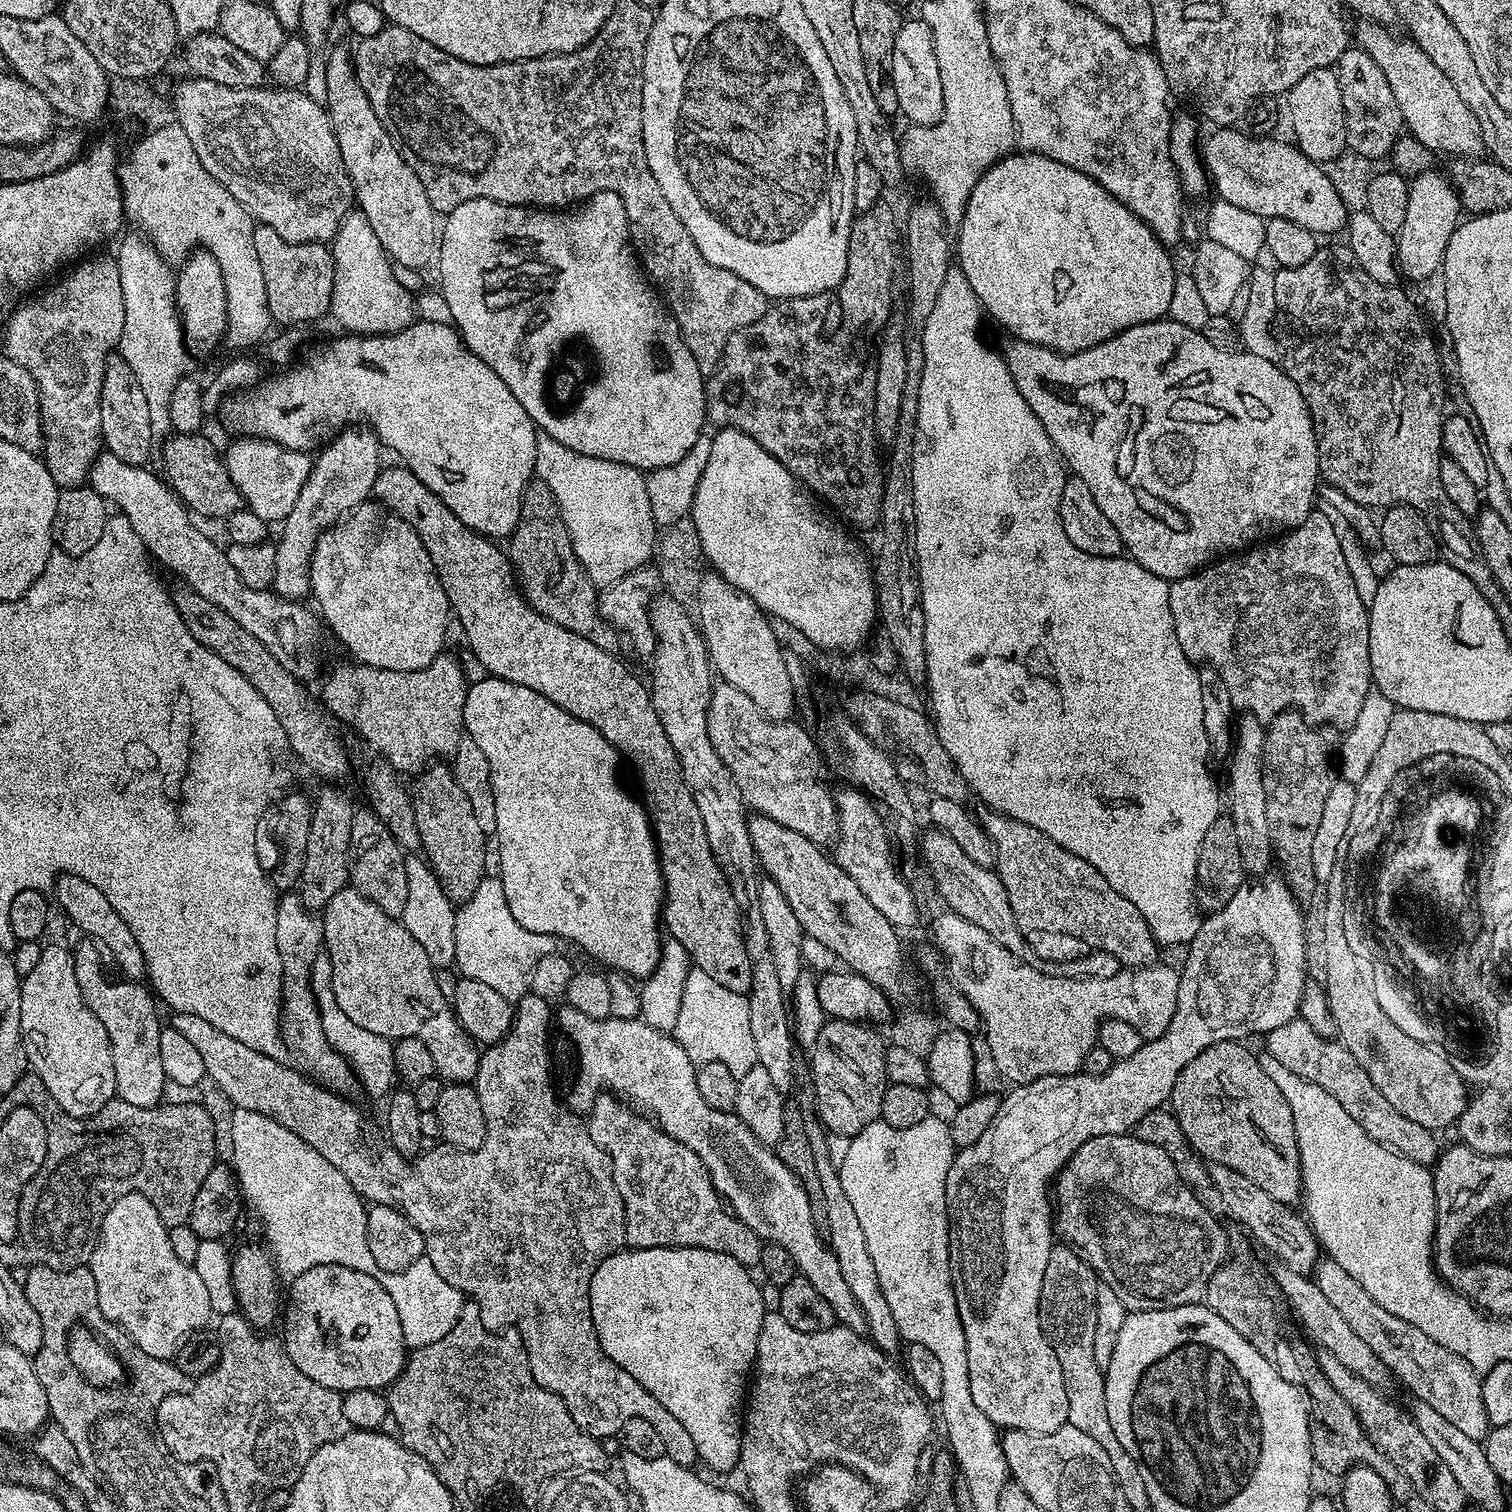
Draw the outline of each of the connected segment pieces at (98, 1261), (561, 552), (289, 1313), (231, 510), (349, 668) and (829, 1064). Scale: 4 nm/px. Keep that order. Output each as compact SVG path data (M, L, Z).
M140 1192L118 1198L118 1202L106 1210L106 1218L100 1227L100 1243L94 1250L90 1267L94 1274L94 1286L98 1290L98 1306L105 1321L109 1325L120 1324L121 1330L129 1336L127 1339L154 1358L172 1360L188 1338L207 1329L208 1319L213 1319L210 1293L206 1291L202 1278L198 1278L198 1270L174 1254L168 1227L162 1222L154 1202Z
M538 478L529 480L524 487L524 498L520 505L520 521L507 537L506 551L512 562L512 570L530 607L538 610L548 620L558 622L566 630L594 642L602 650L619 653L622 637L616 628L600 614L598 588L582 570L570 542L570 534L560 517L558 502Z
M314 1266L314 1270L306 1270L306 1274L295 1277L291 1281L292 1289L286 1292L286 1307L282 1312L282 1324L284 1320L284 1336L282 1335L282 1343L284 1349L290 1354L290 1358L294 1362L294 1366L298 1366L298 1370L302 1370L302 1374L306 1374L306 1378L314 1378L314 1382L318 1382L322 1386L326 1386L330 1390L341 1394L350 1390L358 1390L359 1388L379 1388L387 1389L400 1376L400 1371L404 1369L406 1359L406 1345L404 1343L404 1335L402 1334L402 1322L398 1314L398 1306L394 1306L394 1298L390 1298L390 1294L386 1294L386 1290L380 1284L379 1279L370 1274L362 1274L358 1270L350 1270L350 1266Z
M182 432L173 437L168 444L166 480L181 501L197 517L213 516L214 519L223 521L238 511L242 506L242 499L226 470L221 449L216 449L200 432Z
M438 655L434 658L434 662L430 662L430 666L409 672L382 670L355 662L340 664L337 668L330 669L328 677L324 680L323 707L345 729L348 727L353 728L356 732L361 732L384 755L381 757L391 764L397 773L419 774L433 762L451 757L452 751L458 746L460 737L465 735L464 707L470 681L464 675L461 661L448 655Z
M829 1019L810 1050L815 1113L831 1135L857 1136L866 1126L880 1119L882 1098L887 1090L886 1043L867 1023Z

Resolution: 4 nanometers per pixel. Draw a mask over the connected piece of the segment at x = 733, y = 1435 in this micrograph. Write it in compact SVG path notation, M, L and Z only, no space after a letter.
M625 1247L619 1252L610 1254L594 1270L594 1278L590 1282L590 1314L594 1318L594 1330L598 1334L598 1342L602 1350L626 1374L631 1374L686 1426L690 1438L694 1441L694 1450L696 1451L699 1463L705 1464L708 1468L713 1468L716 1472L728 1472L737 1467L740 1463L740 1447L744 1437L744 1421L746 1419L746 1389L750 1384L750 1373L753 1371L756 1363L756 1347L758 1346L758 1334L762 1330L762 1322L766 1305L764 1305L764 1296L760 1293L760 1288L756 1285L756 1280L751 1276L749 1269L740 1264L730 1254L718 1254L714 1250L702 1250L701 1248L629 1248Z

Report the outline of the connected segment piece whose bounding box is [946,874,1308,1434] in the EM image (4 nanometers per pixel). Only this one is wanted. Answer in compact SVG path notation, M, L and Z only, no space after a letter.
M1265 875L1259 882L1246 882L1234 894L1234 898L1230 898L1230 902L1226 902L1226 906L1222 906L1222 910L1205 915L1201 919L1199 930L1194 934L1191 944L1187 945L1188 957L1184 960L1184 968L1179 969L1178 1006L1174 1006L1174 1018L1170 1018L1170 1026L1166 1026L1166 1034L1162 1034L1156 1040L1145 1040L1137 1052L1130 1054L1130 1058L1113 1062L1104 1074L1089 1076L1081 1070L1074 1076L1047 1076L1046 1078L1038 1078L1029 1084L1009 1087L1007 1089L1009 1092L1003 1093L998 1106L998 1114L994 1114L990 1126L986 1126L986 1130L982 1130L982 1138L978 1138L978 1142L974 1142L974 1146L959 1149L956 1157L952 1159L950 1174L946 1174L946 1206L950 1217L948 1249L950 1250L952 1289L956 1295L956 1305L962 1322L962 1330L966 1334L966 1354L970 1368L970 1394L974 1398L978 1410L982 1410L982 1414L986 1414L986 1418L990 1418L990 1422L995 1424L997 1429L1050 1434L1068 1423L1070 1402L1066 1402L1066 1386L1062 1382L1062 1366L1058 1366L1058 1358L1054 1358L1054 1350L1048 1339L1044 1337L1044 1331L1040 1325L1042 1277L1046 1275L1046 1262L1050 1262L1050 1254L1054 1247L1054 1241L1052 1241L1052 1236L1054 1240L1054 1204L1050 1199L1050 1189L1063 1170L1064 1163L1076 1153L1078 1146L1082 1146L1082 1142L1099 1136L1131 1133L1135 1129L1138 1118L1150 1114L1150 1110L1165 1107L1172 1099L1174 1082L1178 1082L1178 1074L1182 1074L1182 1070L1191 1060L1198 1058L1198 1054L1202 1054L1202 1050L1227 1040L1247 1041L1249 1039L1247 1036L1256 1036L1259 1032L1260 1035L1267 1034L1270 1030L1278 1030L1278 1026L1286 1026L1286 1022L1299 1017L1300 1003L1302 1002L1308 971L1308 946L1304 939L1306 920L1304 921L1304 916L1300 913L1301 901L1297 900L1292 891L1288 889L1288 884L1284 879L1279 875L1272 875Z

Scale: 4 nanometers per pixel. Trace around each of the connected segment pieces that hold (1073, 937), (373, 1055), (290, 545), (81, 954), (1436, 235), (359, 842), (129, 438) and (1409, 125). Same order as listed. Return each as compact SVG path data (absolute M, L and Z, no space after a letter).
M987 806L981 809L978 819L992 839L994 871L1006 890L1018 930L1039 956L1047 960L1074 960L1086 952L1105 952L1114 954L1114 958L1118 958L1120 965L1126 968L1145 968L1157 963L1158 945L1146 918L1138 906L1134 906L1130 898L1122 898L1122 894L1118 894L1118 890L1114 890L1114 886L1110 886L1110 882L1106 882L1106 878L1102 878L1102 874L1090 866L1090 862L1078 858L1078 854L1070 854L1070 850L1058 846L1054 838L1042 834L1042 830L1026 822L993 812Z
M321 959L316 960L312 967L312 989L320 1007L320 1017L322 1026L326 1030L326 1038L333 1044L336 1051L342 1053L348 1063L352 1065L358 1084L361 1084L372 1096L380 1096L383 1092L391 1093L394 1088L392 1080L394 1081L396 1076L396 1067L392 1057L393 1041L382 1038L378 1034L370 1034L370 1030L362 1030L362 1026L350 1022L350 1018L346 1018L346 1014L342 1014L342 1006L338 1006L338 1002L334 998L332 970L323 964Z
M349 426L336 433L319 449L312 473L294 502L294 510L282 521L284 533L275 541L274 582L276 595L286 600L303 601L312 590L312 556L320 535L336 527L345 516L356 511L372 496L374 482L380 478L382 441L367 426Z
M86 938L74 949L74 955L78 986L82 986L82 998L86 1006L90 1006L94 1014L98 1014L98 1022L106 1026L106 1034L110 1038L117 1097L130 1102L130 1106L155 1108L165 1099L166 1081L162 1070L162 1054L158 1054L162 1021L156 1013L157 1001L153 993L143 983L134 980L108 980L104 973L105 957L95 940Z
M1429 170L1411 177L1406 198L1406 218L1395 237L1396 261L1401 277L1408 280L1424 280L1441 271L1446 254L1446 246L1450 246L1450 238L1456 225L1461 223L1462 209L1460 196L1457 195L1453 183L1444 180L1443 176Z
M371 810L353 811L352 837L348 851L348 879L351 887L370 898L378 910L400 918L406 907L407 880L404 861L406 853L400 843L390 834L390 830Z
M119 358L109 359L104 367L102 382L102 398L100 399L102 414L102 444L114 458L122 458L127 464L147 465L152 456L152 423L150 422L150 406L146 403L146 394L142 394L142 386L138 386L138 378L130 366Z
M1364 22L1354 32L1355 43L1374 62L1378 62L1394 98L1398 98L1398 110L1402 110L1404 127L1423 148L1433 154L1449 152L1452 156L1476 156L1485 151L1482 130L1474 113L1462 102L1453 83L1442 74L1411 38L1395 40L1383 24Z

